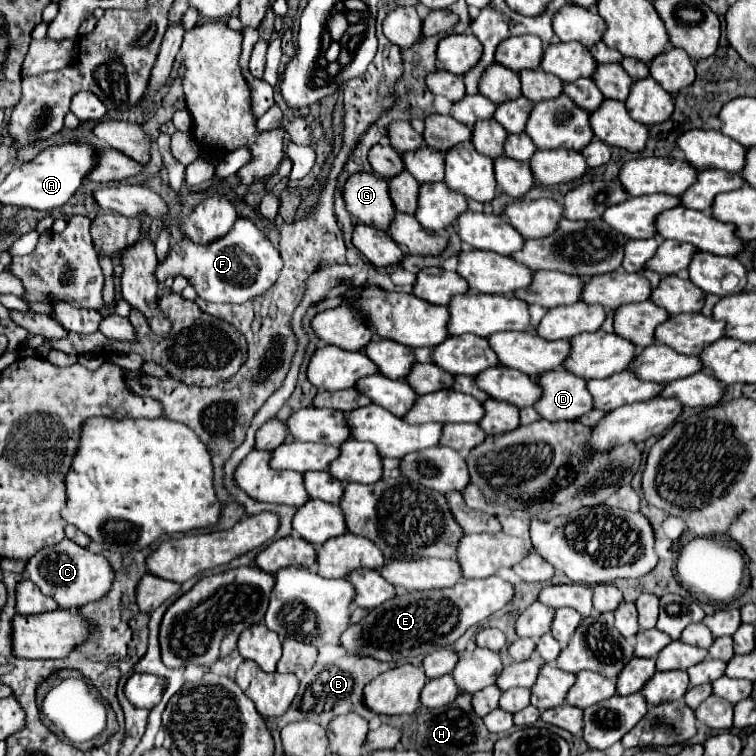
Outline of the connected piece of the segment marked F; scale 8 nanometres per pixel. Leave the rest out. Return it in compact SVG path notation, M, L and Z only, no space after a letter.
M237 218L231 232L227 236L209 242L197 244L191 238L183 236L175 246L171 246L165 260L157 262L155 278L159 283L165 282L169 276L183 276L195 286L197 294L207 302L229 302L243 304L265 294L279 278L283 268L283 258L269 236L259 230L249 218Z

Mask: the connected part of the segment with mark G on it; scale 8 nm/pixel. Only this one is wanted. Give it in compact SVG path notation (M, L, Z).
M373 172L351 174L343 186L343 200L349 214L379 230L387 230L395 216L387 182Z

